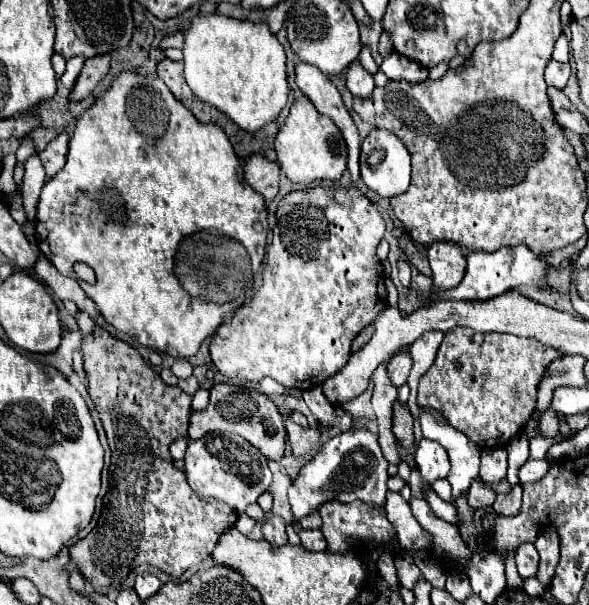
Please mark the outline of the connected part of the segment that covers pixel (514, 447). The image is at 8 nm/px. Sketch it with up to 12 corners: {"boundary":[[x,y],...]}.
{"boundary":[[517,435],[505,447],[509,453],[507,481],[519,483],[519,469],[529,459],[529,439]]}

